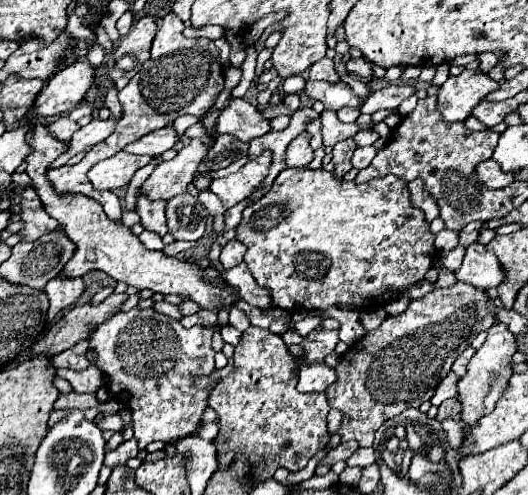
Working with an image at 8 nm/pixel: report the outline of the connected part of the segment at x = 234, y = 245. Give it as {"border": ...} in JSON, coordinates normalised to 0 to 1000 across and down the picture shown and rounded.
{"border":[[[445,483],[438,485],[422,497],[415,529],[419,529],[419,537],[426,545],[434,545],[434,541],[441,541],[441,537],[449,537],[449,533],[460,529],[460,517],[464,517],[466,507],[466,497],[456,489]]]}

